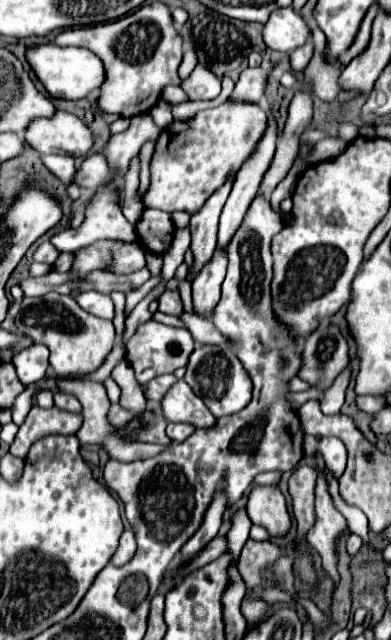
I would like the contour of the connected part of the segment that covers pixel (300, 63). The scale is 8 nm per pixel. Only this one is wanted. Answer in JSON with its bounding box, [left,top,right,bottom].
[291,42,313,72]

